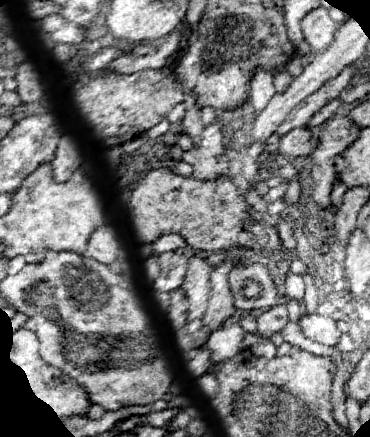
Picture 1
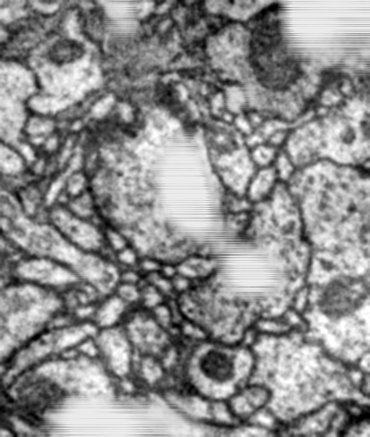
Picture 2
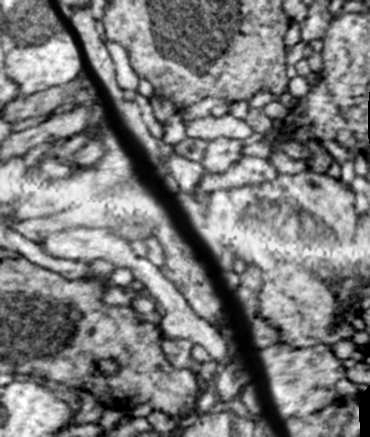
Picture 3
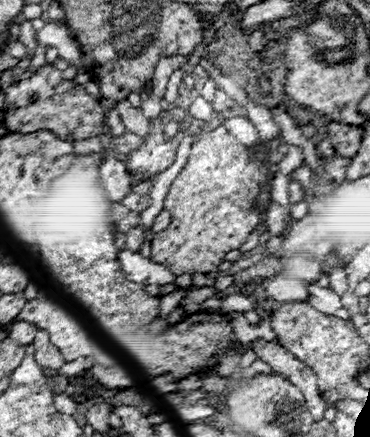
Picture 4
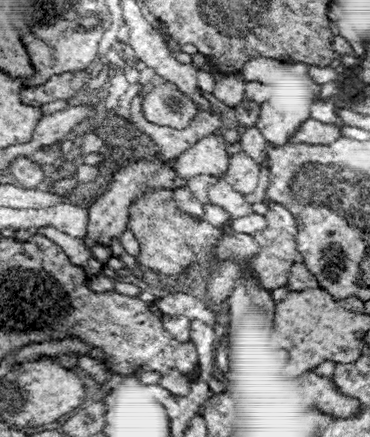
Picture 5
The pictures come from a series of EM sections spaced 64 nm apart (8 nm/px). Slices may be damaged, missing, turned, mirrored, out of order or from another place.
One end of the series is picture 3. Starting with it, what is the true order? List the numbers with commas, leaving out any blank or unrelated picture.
3, 5, 1, 4, 2

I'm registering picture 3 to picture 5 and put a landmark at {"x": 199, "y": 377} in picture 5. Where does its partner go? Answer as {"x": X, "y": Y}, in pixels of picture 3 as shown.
{"x": 193, "y": 403}

